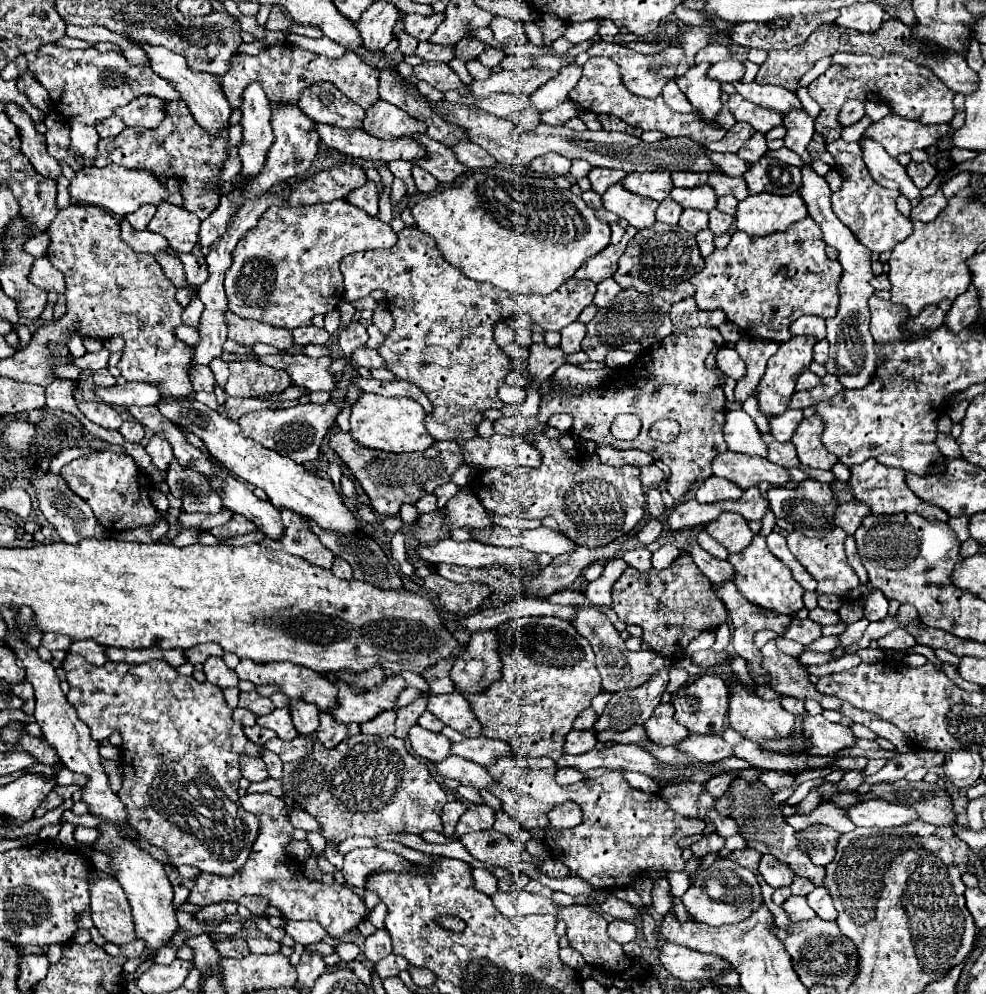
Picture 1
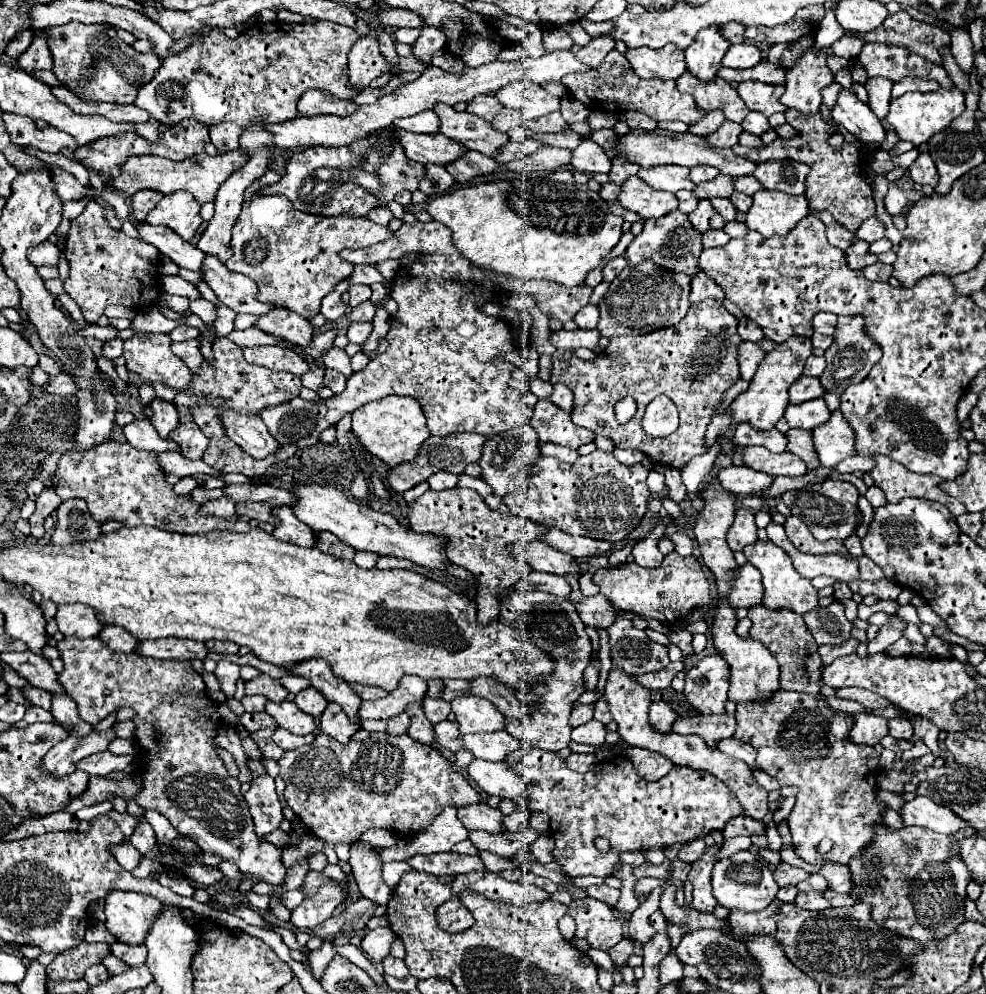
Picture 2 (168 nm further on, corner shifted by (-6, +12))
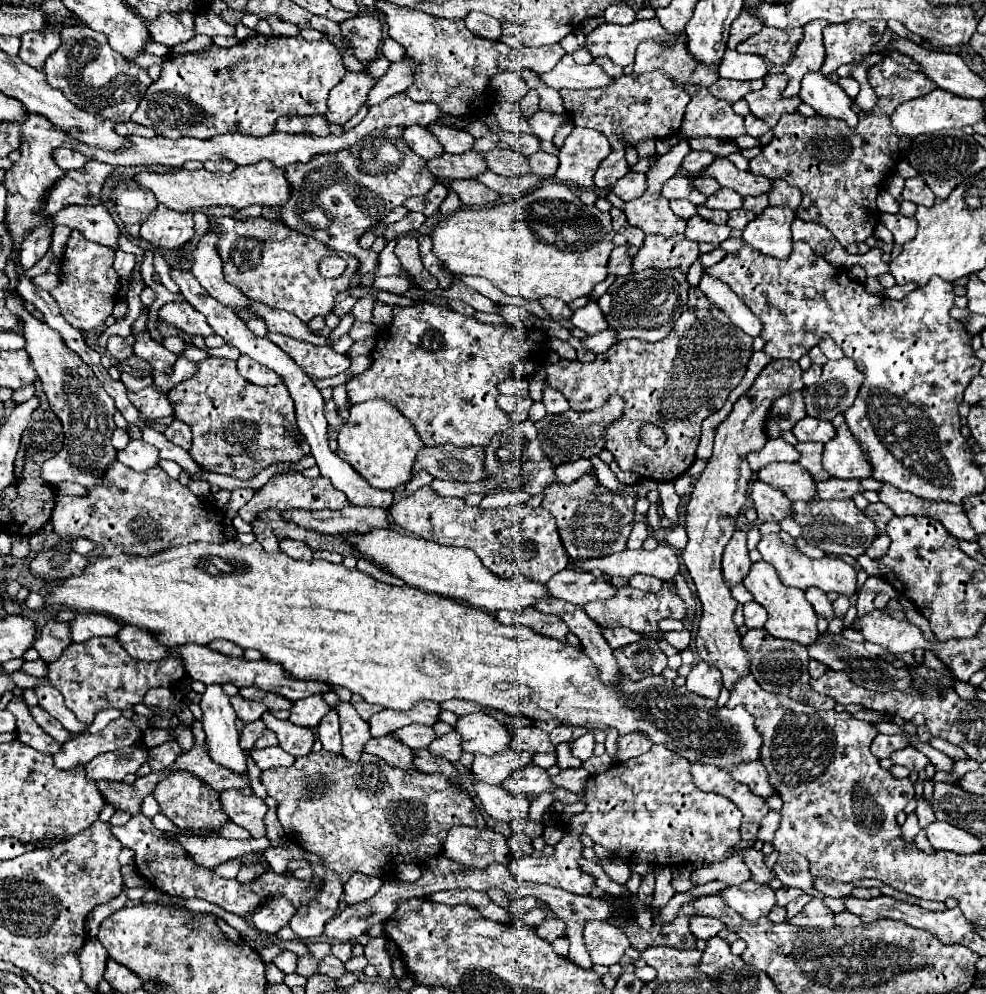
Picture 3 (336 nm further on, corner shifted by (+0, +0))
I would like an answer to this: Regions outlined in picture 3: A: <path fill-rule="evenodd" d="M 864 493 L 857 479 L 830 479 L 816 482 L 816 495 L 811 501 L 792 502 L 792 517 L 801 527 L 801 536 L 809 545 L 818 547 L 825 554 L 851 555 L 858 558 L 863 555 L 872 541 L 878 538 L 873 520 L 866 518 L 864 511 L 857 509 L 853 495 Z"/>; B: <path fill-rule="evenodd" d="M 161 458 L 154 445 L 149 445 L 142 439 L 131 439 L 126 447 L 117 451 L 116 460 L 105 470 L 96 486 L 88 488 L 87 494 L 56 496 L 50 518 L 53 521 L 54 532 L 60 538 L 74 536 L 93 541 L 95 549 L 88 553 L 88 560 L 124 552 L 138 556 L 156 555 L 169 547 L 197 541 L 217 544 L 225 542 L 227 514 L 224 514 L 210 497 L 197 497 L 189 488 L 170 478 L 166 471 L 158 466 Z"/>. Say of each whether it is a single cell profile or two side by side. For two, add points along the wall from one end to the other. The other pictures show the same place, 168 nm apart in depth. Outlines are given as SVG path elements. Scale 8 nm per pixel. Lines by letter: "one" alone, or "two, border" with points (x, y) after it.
A: two, border (850, 499), (832, 499), (814, 500)
B: two, border (115, 460), (119, 460), (138, 471), (158, 466)

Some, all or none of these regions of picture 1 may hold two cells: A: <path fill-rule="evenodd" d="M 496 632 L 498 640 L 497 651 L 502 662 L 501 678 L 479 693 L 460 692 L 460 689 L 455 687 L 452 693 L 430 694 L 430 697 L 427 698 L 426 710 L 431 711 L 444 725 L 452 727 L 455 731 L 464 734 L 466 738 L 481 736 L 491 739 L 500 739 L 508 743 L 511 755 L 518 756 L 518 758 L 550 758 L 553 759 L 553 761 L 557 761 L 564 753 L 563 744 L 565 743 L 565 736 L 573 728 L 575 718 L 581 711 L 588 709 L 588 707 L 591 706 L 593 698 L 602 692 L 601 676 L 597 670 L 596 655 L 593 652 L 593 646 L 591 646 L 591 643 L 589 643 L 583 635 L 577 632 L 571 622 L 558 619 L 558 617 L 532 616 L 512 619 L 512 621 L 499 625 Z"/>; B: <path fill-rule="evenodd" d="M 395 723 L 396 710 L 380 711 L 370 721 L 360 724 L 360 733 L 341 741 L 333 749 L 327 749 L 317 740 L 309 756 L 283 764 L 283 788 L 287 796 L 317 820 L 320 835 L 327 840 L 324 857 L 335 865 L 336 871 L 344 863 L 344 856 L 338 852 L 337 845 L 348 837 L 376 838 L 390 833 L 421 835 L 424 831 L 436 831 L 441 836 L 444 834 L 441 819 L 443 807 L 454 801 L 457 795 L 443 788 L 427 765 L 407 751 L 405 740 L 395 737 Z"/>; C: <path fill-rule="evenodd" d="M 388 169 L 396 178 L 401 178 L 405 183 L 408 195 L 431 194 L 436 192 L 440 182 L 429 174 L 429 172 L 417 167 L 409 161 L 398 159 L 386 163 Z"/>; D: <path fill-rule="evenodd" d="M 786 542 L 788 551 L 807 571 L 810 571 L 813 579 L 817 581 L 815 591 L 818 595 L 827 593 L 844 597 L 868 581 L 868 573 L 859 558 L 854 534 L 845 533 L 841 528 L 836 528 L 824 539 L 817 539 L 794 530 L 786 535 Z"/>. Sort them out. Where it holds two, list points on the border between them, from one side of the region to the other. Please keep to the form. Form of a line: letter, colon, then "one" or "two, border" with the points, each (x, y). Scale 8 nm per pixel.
A: two, border (454, 692), (457, 691), (470, 705), (472, 713), (480, 725), (480, 735)
B: two, border (360, 732), (381, 737), (394, 734)
C: two, border (414, 165), (411, 168), (411, 177), (419, 192)
D: two, border (848, 534), (843, 541), (847, 564), (862, 583)

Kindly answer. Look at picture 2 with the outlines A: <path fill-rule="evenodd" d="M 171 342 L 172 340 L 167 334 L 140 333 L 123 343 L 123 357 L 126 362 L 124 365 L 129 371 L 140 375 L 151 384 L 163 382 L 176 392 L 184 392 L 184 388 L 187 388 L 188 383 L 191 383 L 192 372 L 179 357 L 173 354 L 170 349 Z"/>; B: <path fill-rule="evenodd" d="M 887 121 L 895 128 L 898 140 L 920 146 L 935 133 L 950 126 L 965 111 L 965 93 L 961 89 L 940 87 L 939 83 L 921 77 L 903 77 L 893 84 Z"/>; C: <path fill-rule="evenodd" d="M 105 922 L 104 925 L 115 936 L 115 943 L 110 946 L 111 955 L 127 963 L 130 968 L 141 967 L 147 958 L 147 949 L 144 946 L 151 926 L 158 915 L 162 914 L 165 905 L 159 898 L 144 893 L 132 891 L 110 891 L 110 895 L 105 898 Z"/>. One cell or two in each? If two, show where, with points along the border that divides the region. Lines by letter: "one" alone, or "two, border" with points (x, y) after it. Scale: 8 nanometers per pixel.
A: one
B: two, border (940, 87), (931, 92), (905, 92), (892, 99)
C: two, border (115, 940), (129, 944), (143, 946)

